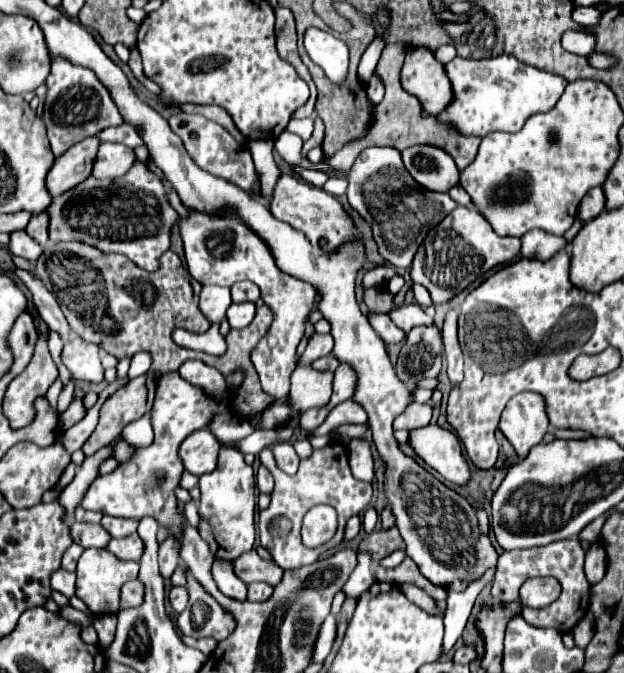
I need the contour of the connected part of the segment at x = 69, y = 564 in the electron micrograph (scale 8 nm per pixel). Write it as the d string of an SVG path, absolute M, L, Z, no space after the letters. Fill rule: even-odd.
M72 543L68 549L66 549L66 553L64 553L64 557L62 557L62 569L66 569L66 571L74 571L76 569L76 561L78 561L78 557L82 555L82 547L80 545L76 545L76 543Z

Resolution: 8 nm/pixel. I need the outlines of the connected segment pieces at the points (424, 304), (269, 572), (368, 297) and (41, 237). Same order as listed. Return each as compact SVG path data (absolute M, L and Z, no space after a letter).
M414 283L412 285L412 291L414 293L416 302L422 308L425 309L432 304L430 294L428 293L428 290L424 286Z
M254 549L248 551L246 555L240 555L234 561L234 571L244 583L264 581L264 583L276 587L282 579L282 569L276 563L262 559Z
M366 289L364 291L364 303L370 311L382 311L388 313L392 307L392 295L386 289Z
M38 213L38 215L32 215L28 227L24 229L30 237L36 239L36 243L44 245L48 241L48 215L46 213Z

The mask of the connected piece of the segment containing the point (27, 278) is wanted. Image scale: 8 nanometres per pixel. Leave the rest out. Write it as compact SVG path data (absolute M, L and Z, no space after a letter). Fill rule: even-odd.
M14 269L14 275L18 279L22 279L22 283L28 287L28 291L32 293L32 301L36 305L36 311L38 315L46 321L46 325L54 331L58 331L64 339L64 343L70 339L70 327L64 319L64 313L62 309L58 307L58 301L56 297L42 285L42 281L38 279L38 275L34 271L28 271L28 269Z

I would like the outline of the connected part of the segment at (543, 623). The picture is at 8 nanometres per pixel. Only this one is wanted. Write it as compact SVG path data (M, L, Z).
M566 539L558 543L548 543L546 547L530 547L530 549L520 549L520 551L508 551L502 553L498 559L498 569L492 585L492 597L494 601L502 603L516 603L518 601L518 589L526 579L532 577L556 577L562 585L562 595L548 607L544 609L530 609L522 607L522 617L526 623L534 627L552 627L552 629L562 629L564 633L570 631L588 611L588 599L590 599L590 583L584 577L584 551L578 543L578 539Z

